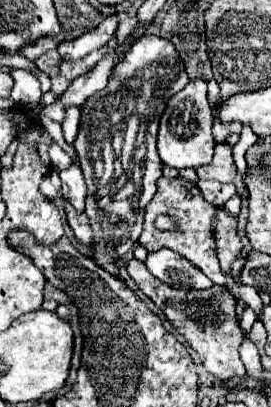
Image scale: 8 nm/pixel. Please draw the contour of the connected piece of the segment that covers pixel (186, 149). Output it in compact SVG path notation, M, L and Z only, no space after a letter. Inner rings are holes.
M195 79L169 99L161 115L159 139L157 139L161 161L175 169L185 169L185 167L195 169L195 167L211 163L213 147L215 147L211 127L213 127L213 113L207 103L207 83L203 79Z

